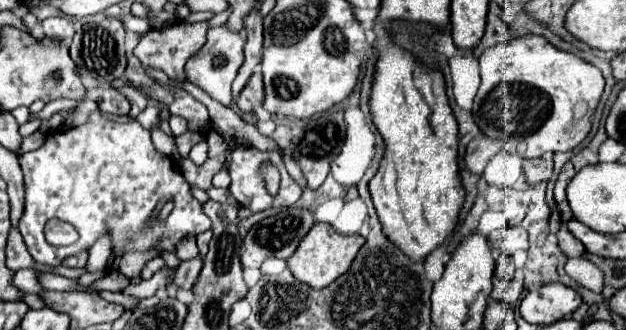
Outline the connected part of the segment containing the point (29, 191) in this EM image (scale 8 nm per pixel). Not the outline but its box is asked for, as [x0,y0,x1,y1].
[18,109,212,267]

